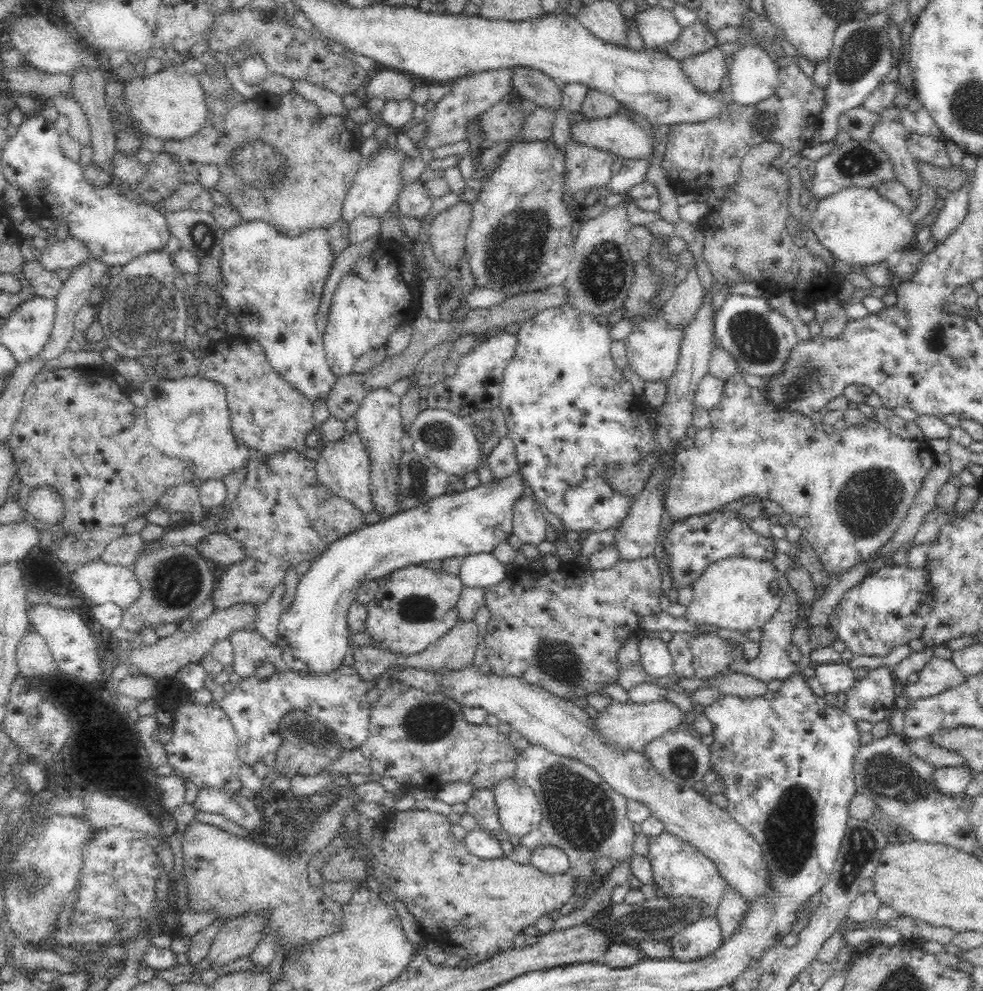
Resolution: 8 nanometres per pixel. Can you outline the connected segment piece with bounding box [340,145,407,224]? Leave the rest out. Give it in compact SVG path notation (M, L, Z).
M382 145L372 154L371 161L357 172L341 210L340 219L350 224L356 217L382 217L392 206L402 190L400 183L400 164L406 160L403 151L394 152L392 148Z

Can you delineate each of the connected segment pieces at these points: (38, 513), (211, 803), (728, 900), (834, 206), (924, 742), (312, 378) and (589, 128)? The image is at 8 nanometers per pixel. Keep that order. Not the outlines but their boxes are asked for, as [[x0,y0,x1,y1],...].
[[26,487,64,527],[193,789,262,830],[716,885,749,943],[806,187,916,265],[890,732,967,769],[219,221,337,401],[567,112,653,162]]

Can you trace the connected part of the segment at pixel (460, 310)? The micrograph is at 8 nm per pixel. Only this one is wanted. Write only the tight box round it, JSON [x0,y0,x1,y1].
[436,252,477,322]

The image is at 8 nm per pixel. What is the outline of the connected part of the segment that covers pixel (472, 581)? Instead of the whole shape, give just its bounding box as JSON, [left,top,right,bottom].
[458,552,507,588]

